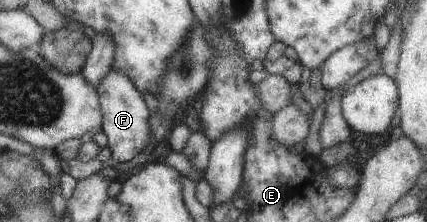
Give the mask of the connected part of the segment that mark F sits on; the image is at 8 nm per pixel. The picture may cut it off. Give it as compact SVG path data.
M110 65L108 73L102 77L102 81L96 85L95 89L100 115L102 115L100 132L106 135L112 159L115 159L118 164L132 161L135 157L145 159L146 143L150 141L150 126L148 125L150 112L146 108L142 95L132 85L130 77L126 77L126 73L118 69L112 69Z

